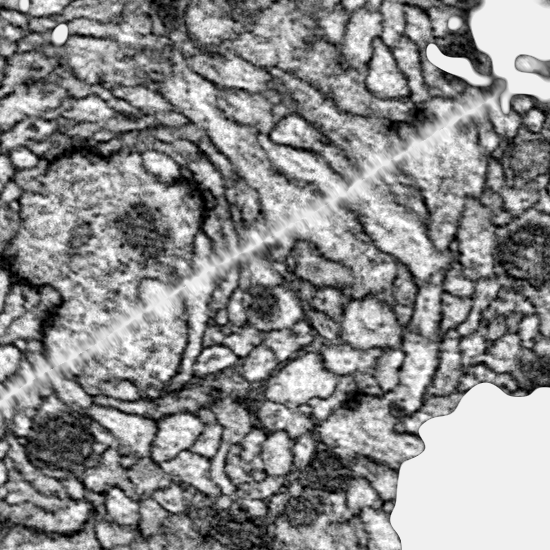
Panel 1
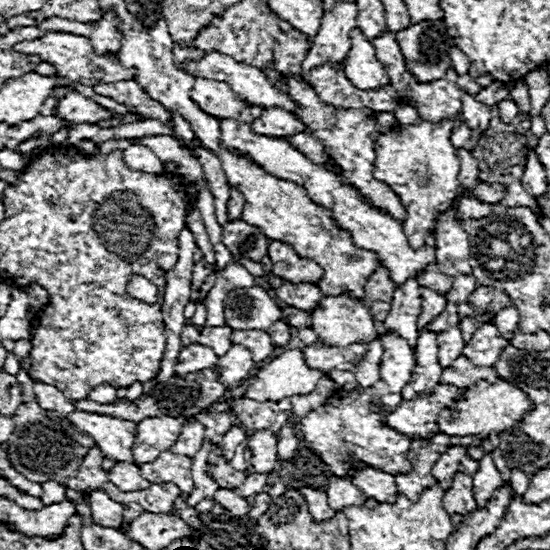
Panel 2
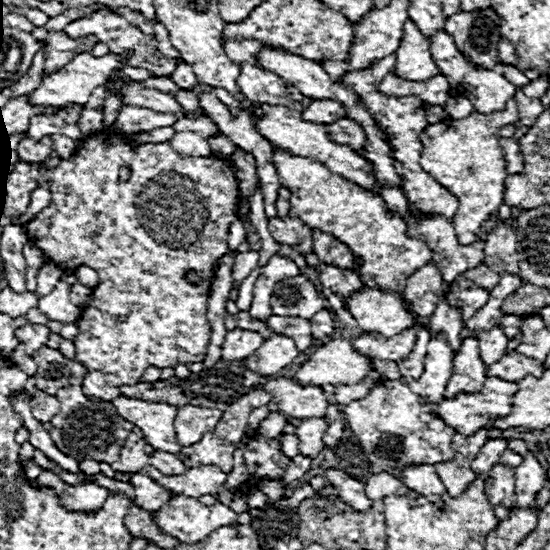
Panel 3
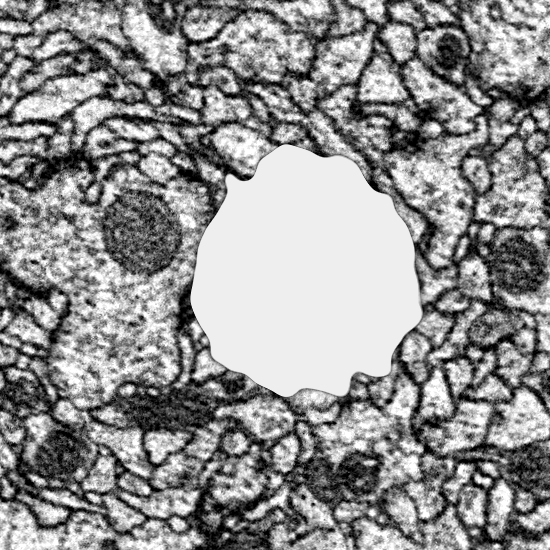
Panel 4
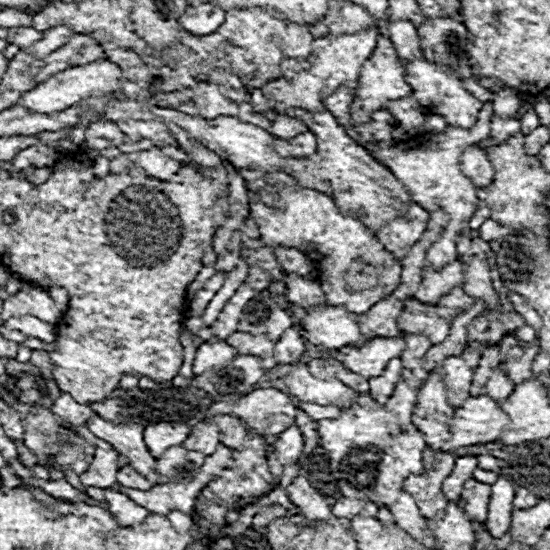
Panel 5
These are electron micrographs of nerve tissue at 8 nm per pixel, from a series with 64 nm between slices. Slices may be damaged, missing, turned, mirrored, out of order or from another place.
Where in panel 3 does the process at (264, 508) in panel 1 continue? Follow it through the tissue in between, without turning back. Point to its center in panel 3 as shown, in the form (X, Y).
(274, 489)

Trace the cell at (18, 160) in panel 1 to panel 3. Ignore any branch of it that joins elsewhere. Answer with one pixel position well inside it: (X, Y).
(66, 148)

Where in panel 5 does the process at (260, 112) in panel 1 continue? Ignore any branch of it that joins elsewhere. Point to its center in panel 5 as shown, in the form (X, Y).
(206, 98)

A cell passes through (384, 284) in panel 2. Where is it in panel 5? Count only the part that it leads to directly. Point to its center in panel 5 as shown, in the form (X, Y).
(381, 321)

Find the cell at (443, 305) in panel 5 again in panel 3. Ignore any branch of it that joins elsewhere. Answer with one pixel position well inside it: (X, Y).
(482, 276)

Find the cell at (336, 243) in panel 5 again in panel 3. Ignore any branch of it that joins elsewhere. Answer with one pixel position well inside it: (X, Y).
(325, 202)

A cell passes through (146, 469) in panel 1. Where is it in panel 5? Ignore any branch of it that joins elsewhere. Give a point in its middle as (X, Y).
(127, 477)

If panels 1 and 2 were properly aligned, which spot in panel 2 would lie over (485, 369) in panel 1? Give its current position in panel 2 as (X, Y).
(464, 362)

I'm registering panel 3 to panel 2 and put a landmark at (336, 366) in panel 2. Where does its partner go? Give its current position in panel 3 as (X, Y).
(381, 356)

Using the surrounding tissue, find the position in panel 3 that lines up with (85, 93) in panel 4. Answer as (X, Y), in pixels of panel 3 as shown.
(115, 71)

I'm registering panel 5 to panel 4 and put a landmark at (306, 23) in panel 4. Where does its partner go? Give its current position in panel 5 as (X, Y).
(309, 18)

